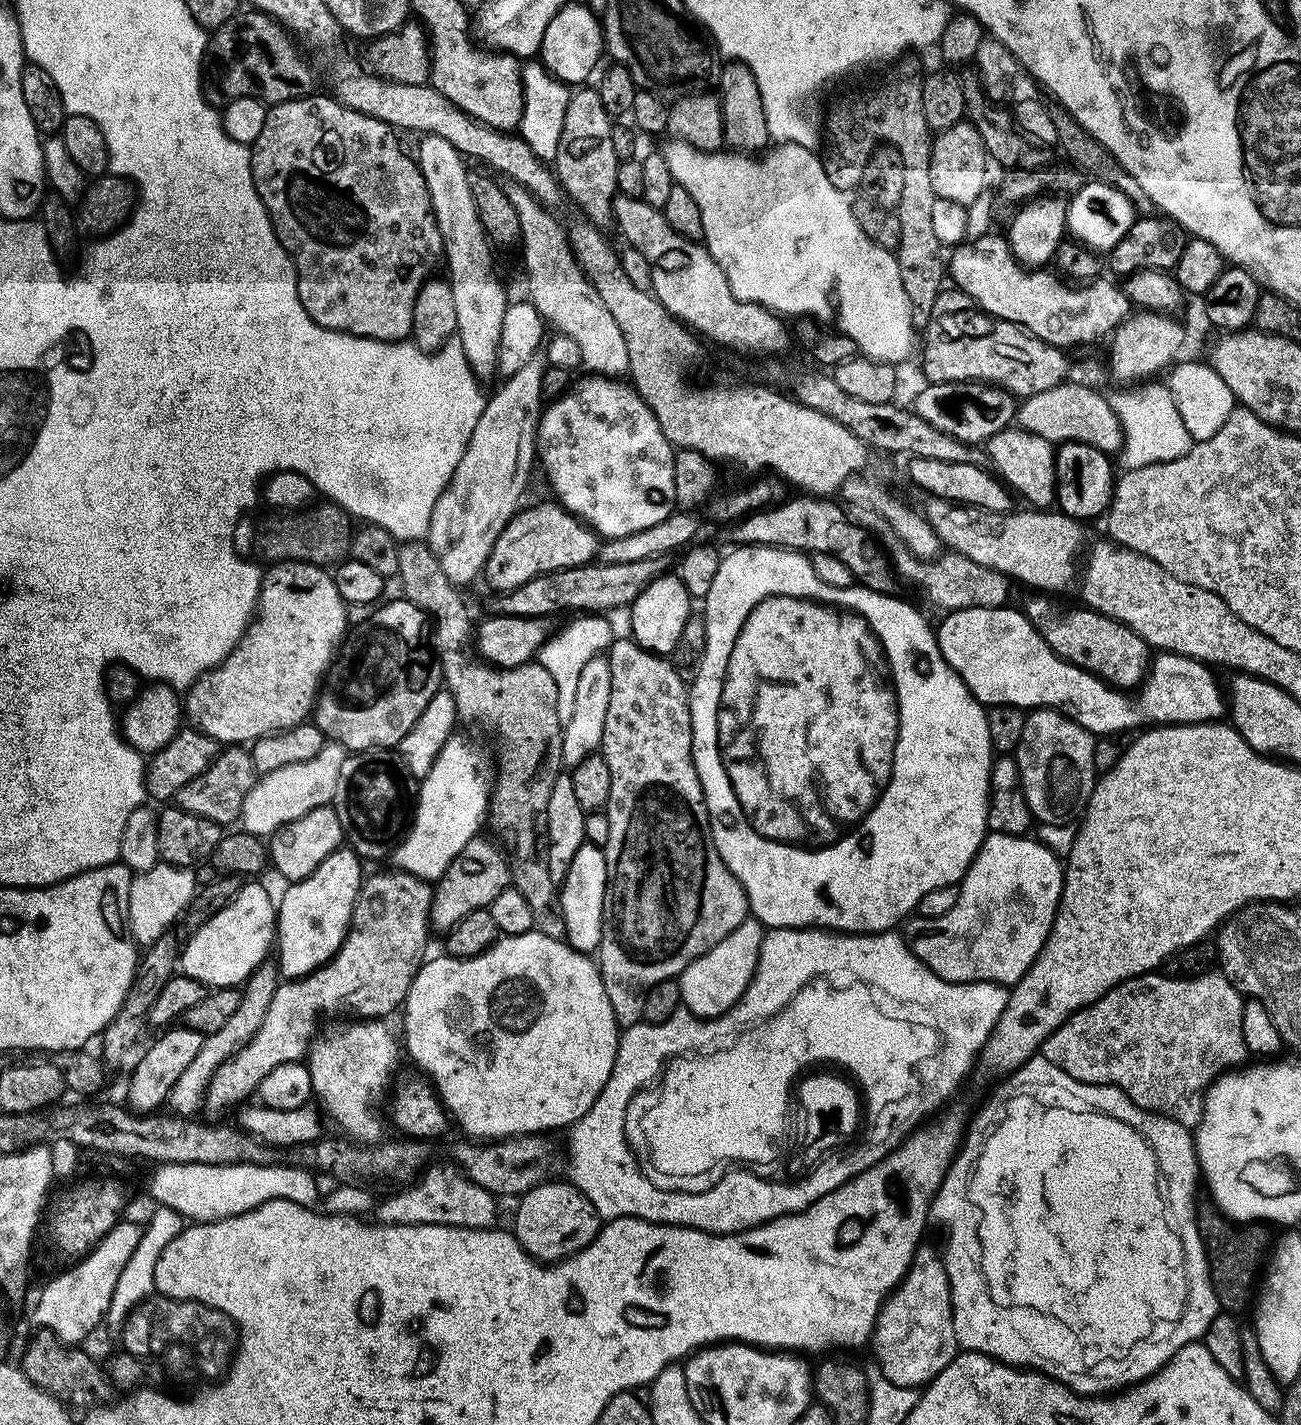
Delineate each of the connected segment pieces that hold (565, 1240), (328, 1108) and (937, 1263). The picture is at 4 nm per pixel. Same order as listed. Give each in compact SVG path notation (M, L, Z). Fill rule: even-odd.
M556 1179L545 1180L515 1201L516 1241L531 1254L533 1260L541 1262L576 1256L594 1242L602 1227L602 1218L594 1210L590 1198L586 1198L586 1194L582 1194L571 1182Z
M364 1018L352 1023L356 1024L313 1039L306 1057L308 1083L311 1095L320 1099L323 1115L327 1119L329 1116L347 1139L361 1146L375 1146L385 1139L380 1099L384 1091L385 1096L389 1091L388 1079L396 1068L396 1059L402 1056L402 1048L397 1033L395 1036L383 1019Z
M927 1246L917 1248L904 1280L881 1306L872 1332L871 1348L871 1355L890 1382L914 1389L927 1385L958 1354L948 1275L943 1259Z

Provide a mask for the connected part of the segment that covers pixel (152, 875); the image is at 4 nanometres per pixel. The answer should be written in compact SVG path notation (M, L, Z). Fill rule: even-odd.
M156 863L152 869L145 872L137 872L132 877L130 886L130 898L128 899L128 928L137 945L147 946L153 944L158 938L162 938L169 931L168 928L180 915L182 917L189 911L189 904L198 891L195 871L192 868L179 868L177 864Z

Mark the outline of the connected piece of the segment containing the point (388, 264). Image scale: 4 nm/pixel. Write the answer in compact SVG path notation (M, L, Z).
M319 94L303 96L297 100L273 104L267 109L262 132L250 145L254 186L258 190L258 198L262 198L264 208L268 211L278 242L284 247L285 254L289 256L296 268L298 298L308 317L318 326L335 332L348 332L352 336L365 336L371 340L404 342L412 335L414 302L418 298L418 292L433 275L432 267L438 262L441 263L444 255L444 243L432 209L432 199L428 193L424 175L420 172L420 165L409 153L408 156L404 153L404 148L396 137L399 135L391 124L368 116L365 112L356 112L331 95L328 96L319 96Z

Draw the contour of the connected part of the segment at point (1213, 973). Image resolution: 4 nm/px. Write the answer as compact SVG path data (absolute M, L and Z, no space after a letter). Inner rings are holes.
M1207 970L1200 975L1184 976L1183 978L1179 975L1156 975L1160 974L1145 974L1136 976L1132 980L1124 980L1118 986L1110 989L1102 998L1098 998L1098 1002L1075 1012L1065 1024L1058 1026L1058 1030L1054 1030L1054 1034L1050 1034L1050 1038L1046 1038L1042 1055L1044 1059L1054 1062L1054 1066L1058 1066L1066 1074L1070 1074L1070 1078L1074 1078L1080 1084L1109 1084L1114 1086L1126 1093L1143 1112L1157 1112L1159 1116L1170 1118L1182 1125L1183 1128L1192 1130L1202 1118L1204 1093L1207 1092L1209 1086L1225 1072L1239 1069L1249 1059L1250 1053L1246 1042L1243 1041L1242 1034L1242 1014L1246 1000L1240 995L1237 988L1225 978L1224 973L1219 970Z

